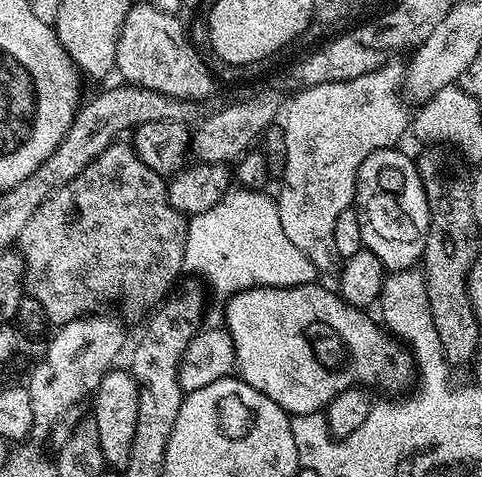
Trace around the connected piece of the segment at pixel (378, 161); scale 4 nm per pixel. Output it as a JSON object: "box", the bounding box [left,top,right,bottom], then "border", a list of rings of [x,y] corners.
{"box":[353,147,430,274],"border":[[[391,147],[368,155],[368,159],[360,163],[354,188],[353,208],[360,223],[362,244],[391,274],[410,271],[421,262],[430,230],[430,208],[418,166],[413,156],[400,150]]]}

